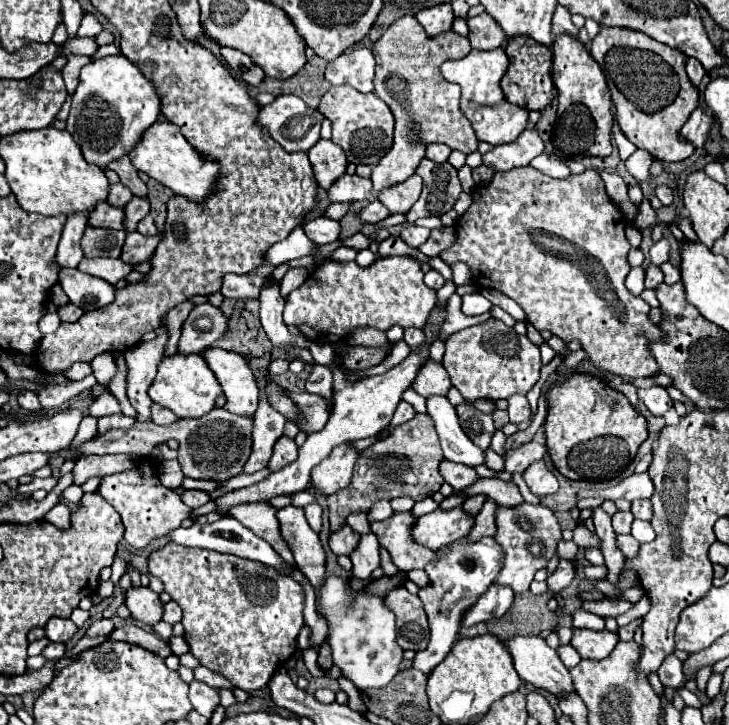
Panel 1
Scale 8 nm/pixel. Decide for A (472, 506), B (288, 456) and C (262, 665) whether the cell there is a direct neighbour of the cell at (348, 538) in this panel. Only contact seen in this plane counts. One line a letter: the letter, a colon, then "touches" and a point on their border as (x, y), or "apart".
A: apart
B: apart
C: apart

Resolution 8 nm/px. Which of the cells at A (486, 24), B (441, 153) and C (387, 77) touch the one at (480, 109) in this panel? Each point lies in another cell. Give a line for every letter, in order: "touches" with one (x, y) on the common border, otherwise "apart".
A: touches (487, 49)
B: apart
C: touches (460, 92)

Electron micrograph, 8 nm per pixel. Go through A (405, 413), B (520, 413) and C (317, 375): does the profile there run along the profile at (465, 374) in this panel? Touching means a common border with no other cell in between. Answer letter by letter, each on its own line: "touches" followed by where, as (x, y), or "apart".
A: apart
B: touches (516, 394)
C: apart

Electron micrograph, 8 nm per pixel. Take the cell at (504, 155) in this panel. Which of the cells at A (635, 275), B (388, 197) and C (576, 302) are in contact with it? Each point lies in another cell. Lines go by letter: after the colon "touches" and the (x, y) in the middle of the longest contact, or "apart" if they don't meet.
A: apart
B: apart
C: touches (513, 168)

